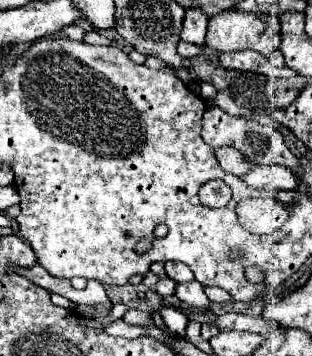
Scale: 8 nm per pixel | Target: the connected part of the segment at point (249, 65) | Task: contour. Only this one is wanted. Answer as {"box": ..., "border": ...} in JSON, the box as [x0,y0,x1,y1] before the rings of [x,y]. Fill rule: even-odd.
{"box":[219,50,295,78],"border":[[[241,50],[241,52],[233,52],[233,54],[219,54],[219,64],[227,70],[243,70],[243,72],[259,72],[259,74],[273,74],[275,78],[291,78],[295,76],[295,72],[291,68],[273,68],[271,62],[267,60],[267,56],[261,56],[259,52],[253,50]]]}

